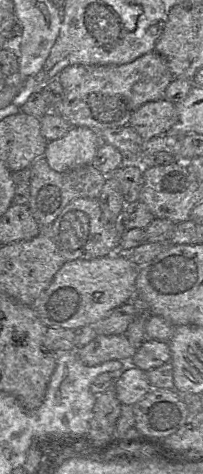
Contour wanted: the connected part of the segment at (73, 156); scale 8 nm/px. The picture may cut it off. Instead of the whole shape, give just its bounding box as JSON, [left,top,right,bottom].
[44,126,102,172]

